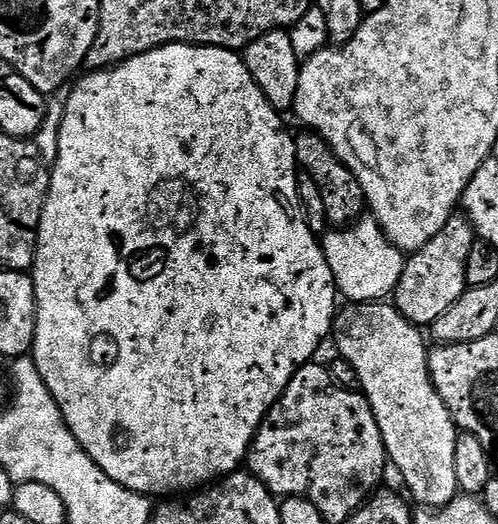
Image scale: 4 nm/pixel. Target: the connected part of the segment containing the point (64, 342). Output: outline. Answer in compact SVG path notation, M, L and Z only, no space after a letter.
M166 44L157 50L149 50L140 56L134 56L113 68L91 70L88 76L65 97L64 121L61 122L59 153L50 169L51 185L47 191L47 201L41 214L39 223L39 243L35 246L35 262L33 265L33 279L35 282L35 347L33 359L37 370L41 370L41 378L45 378L45 386L49 386L49 394L57 402L64 422L69 426L73 438L87 451L89 458L113 478L121 486L142 496L156 498L171 498L176 494L190 494L212 482L218 482L232 472L240 471L246 461L247 451L251 449L253 438L266 418L267 412L279 401L285 386L297 374L299 368L312 363L315 351L323 344L323 339L332 335L332 327L337 315L337 289L335 279L329 270L329 262L323 253L323 245L317 239L316 233L309 230L307 216L303 212L303 204L299 200L299 178L295 162L295 136L287 133L283 125L284 117L261 94L261 86L253 82L253 74L245 66L242 55L229 48L206 48L204 44Z

